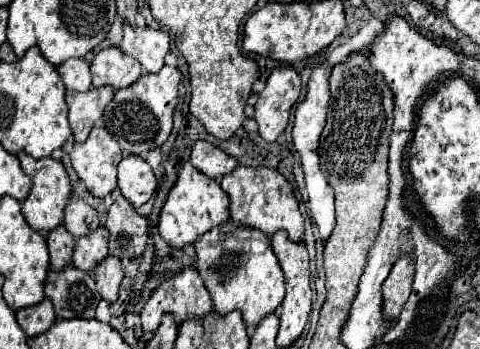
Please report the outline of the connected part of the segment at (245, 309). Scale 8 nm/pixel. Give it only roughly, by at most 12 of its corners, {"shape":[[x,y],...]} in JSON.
{"shape":[[195,242],[195,268],[217,314],[251,330],[285,296],[269,244]]}

